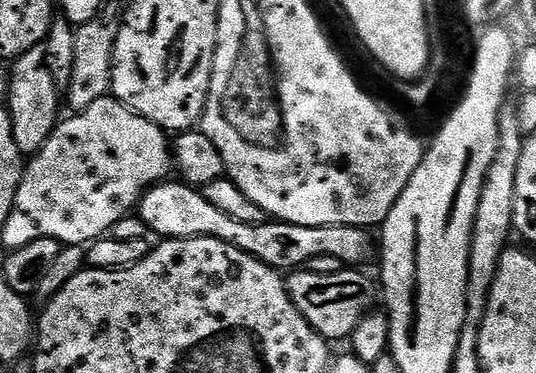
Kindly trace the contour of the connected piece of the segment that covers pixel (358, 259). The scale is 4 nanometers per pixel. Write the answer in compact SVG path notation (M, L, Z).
M164 179L158 185L151 186L144 193L137 206L137 216L145 227L156 233L159 239L189 239L190 237L212 237L221 239L249 255L253 255L270 269L295 271L306 266L317 255L333 255L333 259L341 259L344 266L363 267L371 256L376 256L377 245L371 242L371 233L366 229L349 227L348 225L326 225L325 227L301 227L288 221L268 220L265 225L241 223L225 211L217 211L213 203L203 198L198 188L192 187L182 180Z

